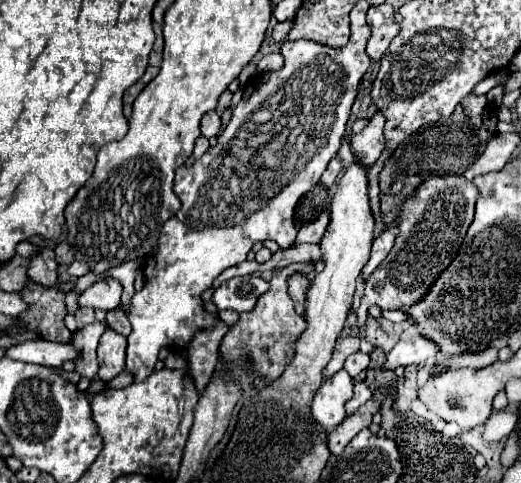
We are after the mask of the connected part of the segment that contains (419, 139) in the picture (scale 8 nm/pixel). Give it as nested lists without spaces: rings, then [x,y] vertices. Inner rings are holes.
[[[458,105],[454,109],[454,115],[446,117],[446,119],[440,119],[434,125],[424,125],[410,139],[406,139],[394,151],[394,155],[384,163],[384,167],[380,171],[380,213],[382,213],[384,223],[386,225],[392,223],[398,217],[406,195],[410,195],[420,185],[420,181],[428,179],[430,175],[436,175],[436,171],[440,171],[440,175],[448,175],[448,173],[450,175],[452,173],[454,175],[462,175],[476,161],[476,157],[484,151],[484,143],[486,143],[486,139],[490,139],[494,135],[496,123],[498,123],[496,109],[494,107],[486,107],[484,125],[478,131],[472,131],[466,125],[466,117],[464,117],[462,107]],[[392,181],[402,181],[404,183],[404,189],[396,197],[392,197],[388,193]]]

